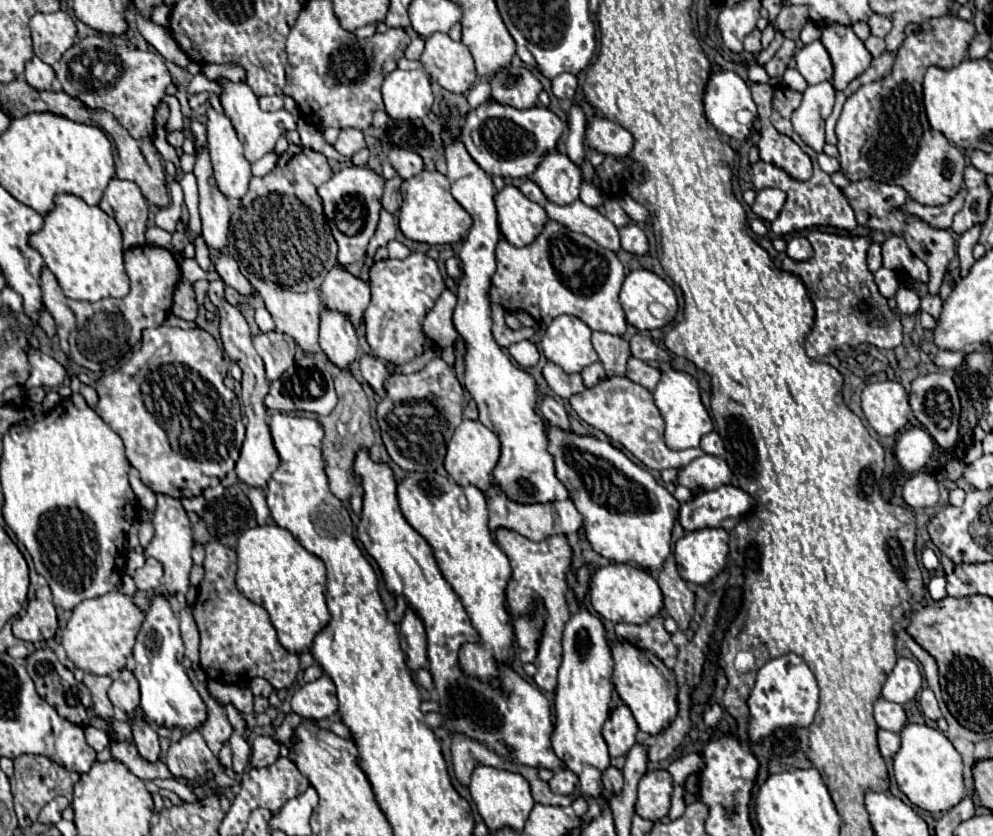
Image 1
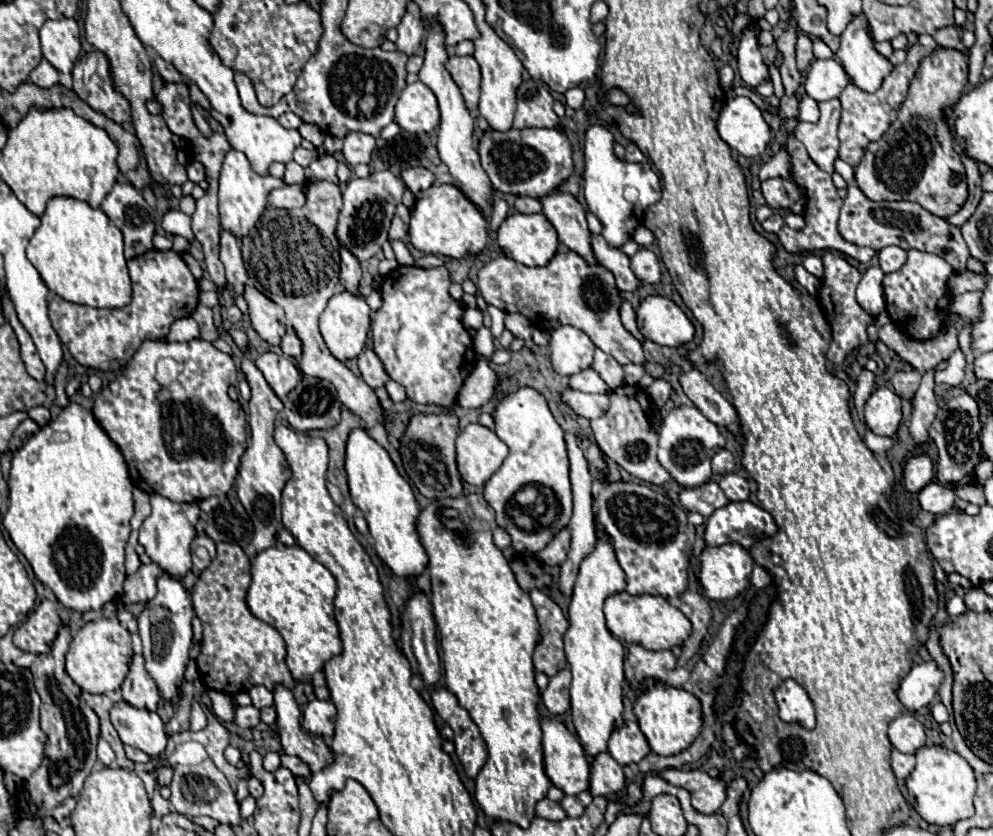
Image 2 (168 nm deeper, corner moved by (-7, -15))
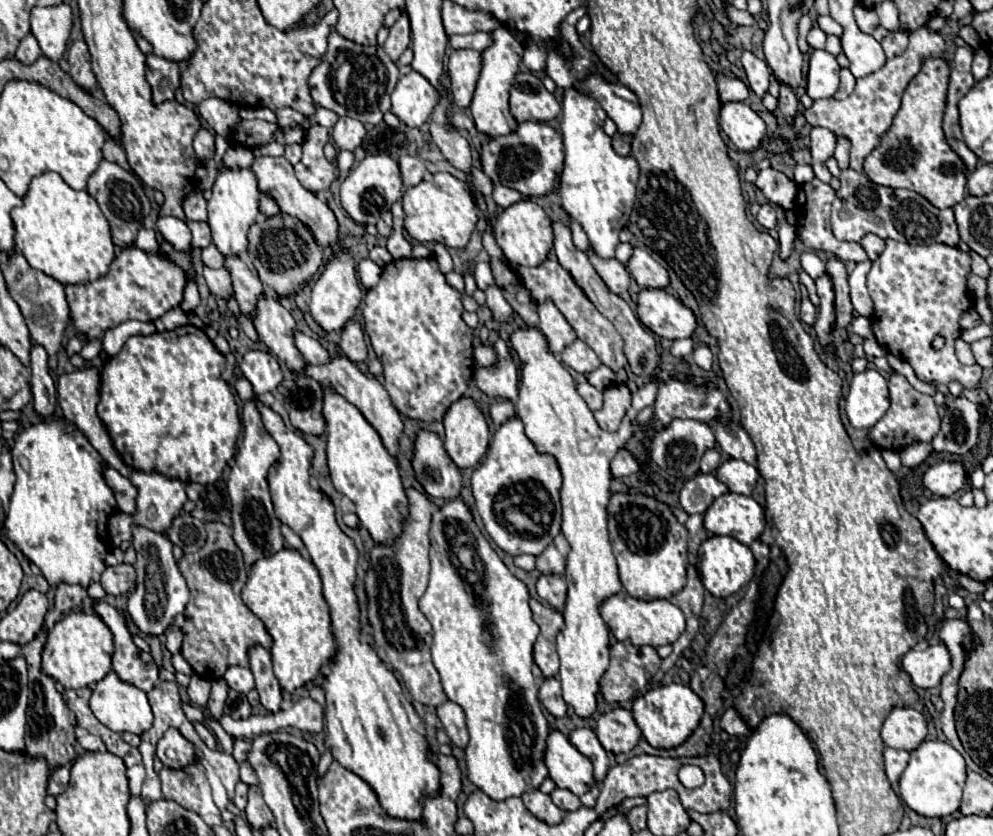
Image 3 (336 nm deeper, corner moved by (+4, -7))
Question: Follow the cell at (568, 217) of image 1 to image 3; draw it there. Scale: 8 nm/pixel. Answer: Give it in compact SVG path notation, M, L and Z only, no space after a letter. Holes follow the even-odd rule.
M587 252L593 268L597 270L597 274L605 280L605 284L609 286L609 290L613 290L615 294L623 294L627 288L629 288L629 272L625 270L625 266L617 260L617 258L611 258L611 260L603 260L601 256L595 256L595 252Z

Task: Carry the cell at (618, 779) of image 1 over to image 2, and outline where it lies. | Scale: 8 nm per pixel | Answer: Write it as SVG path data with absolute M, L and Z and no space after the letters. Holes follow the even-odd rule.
M602 752L592 758L592 778L590 778L590 794L610 796L622 792L626 786L622 766L608 754Z

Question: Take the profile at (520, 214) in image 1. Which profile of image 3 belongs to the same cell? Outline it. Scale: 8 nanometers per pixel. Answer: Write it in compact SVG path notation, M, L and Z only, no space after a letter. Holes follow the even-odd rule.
M521 200L507 210L503 210L495 220L495 240L499 248L503 250L505 258L515 266L539 266L547 252L553 246L553 232L551 232L551 220L543 212L541 206L537 206L531 200Z

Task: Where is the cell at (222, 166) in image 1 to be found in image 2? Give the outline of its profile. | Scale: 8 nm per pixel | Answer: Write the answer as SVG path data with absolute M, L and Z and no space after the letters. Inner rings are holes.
M230 150L224 158L222 172L220 172L220 190L218 190L218 210L220 210L220 224L228 232L232 232L236 238L248 236L248 232L256 226L260 220L260 214L266 208L266 198L272 188L284 186L280 178L266 178L256 174L250 168L250 162L246 156L238 150Z

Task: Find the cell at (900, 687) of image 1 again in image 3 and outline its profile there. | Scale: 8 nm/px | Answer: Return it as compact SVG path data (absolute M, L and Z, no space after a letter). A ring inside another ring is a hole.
M943 644L927 646L925 650L911 650L903 656L903 670L911 676L917 688L933 688L949 670L951 656Z

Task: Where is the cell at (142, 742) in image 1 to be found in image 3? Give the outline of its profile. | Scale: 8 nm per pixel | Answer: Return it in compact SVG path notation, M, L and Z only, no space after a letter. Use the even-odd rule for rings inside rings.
M109 672L103 680L99 680L93 686L91 710L101 724L105 724L107 728L111 728L113 732L119 732L119 734L123 734L123 732L143 734L153 724L153 712L151 712L151 706L147 702L145 692L141 692L139 688L135 688L127 682L121 682L115 672Z

